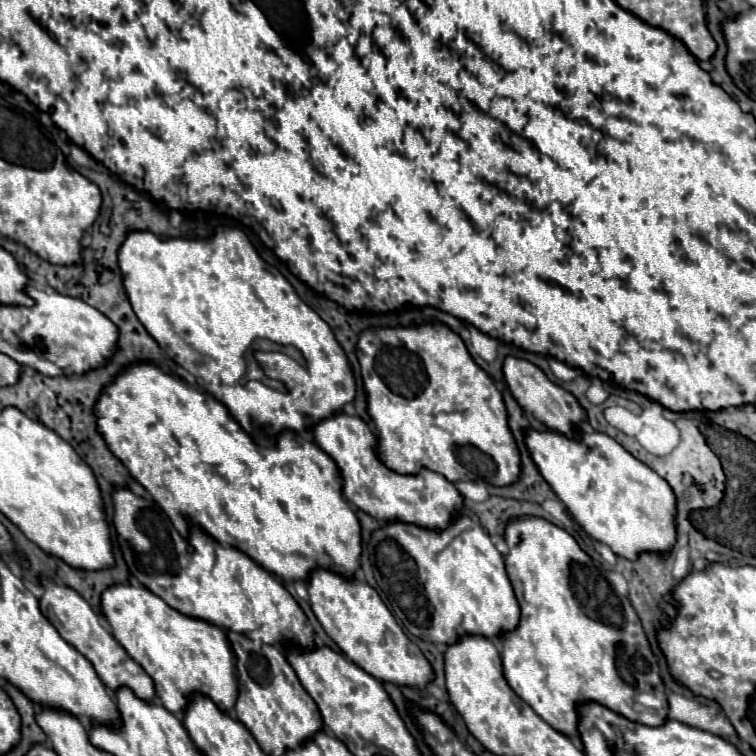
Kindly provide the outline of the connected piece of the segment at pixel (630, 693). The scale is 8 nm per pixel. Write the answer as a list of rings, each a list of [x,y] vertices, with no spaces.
[[[523,515],[523,517],[515,517],[507,523],[505,527],[505,543],[509,547],[507,555],[503,555],[505,559],[505,569],[507,569],[507,575],[509,575],[509,581],[513,585],[513,591],[517,595],[517,601],[521,603],[521,621],[517,625],[515,631],[509,631],[509,633],[503,633],[499,635],[499,641],[501,641],[501,663],[503,663],[503,675],[507,679],[507,683],[511,685],[511,689],[527,703],[533,707],[533,711],[543,719],[547,721],[553,729],[565,733],[565,735],[577,735],[577,711],[575,707],[583,701],[597,701],[609,709],[613,709],[615,713],[621,713],[623,717],[627,717],[629,721],[637,721],[637,723],[643,723],[643,725],[661,725],[665,719],[667,719],[667,697],[663,693],[663,683],[661,683],[661,677],[659,677],[659,667],[657,667],[657,661],[651,653],[651,647],[647,643],[647,637],[643,633],[643,627],[641,627],[641,621],[635,613],[635,609],[631,607],[629,599],[621,593],[615,591],[615,587],[611,585],[609,581],[609,571],[595,559],[591,559],[581,547],[579,543],[561,527],[541,519],[541,517],[529,517],[529,515]]]

